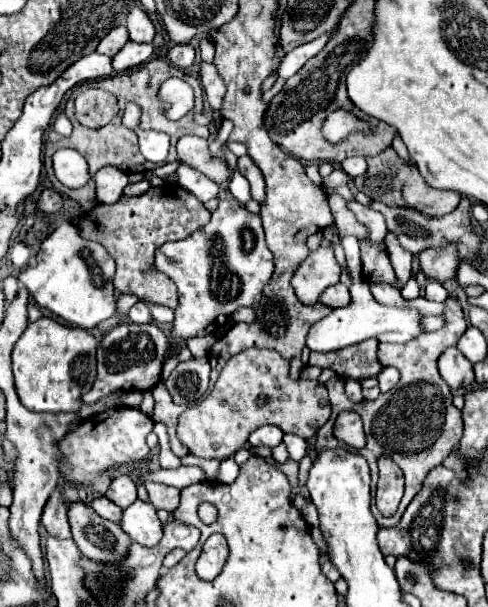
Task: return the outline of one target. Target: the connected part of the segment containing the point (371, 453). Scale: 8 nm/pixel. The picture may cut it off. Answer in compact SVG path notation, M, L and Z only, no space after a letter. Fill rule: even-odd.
M453 298L447 300L445 318L447 318L447 324L441 330L429 332L429 334L421 334L413 342L407 342L407 344L379 344L377 358L379 358L381 366L397 368L401 372L401 378L399 378L399 384L391 392L381 394L377 400L363 400L363 402L357 402L357 404L351 402L345 396L343 388L341 388L344 380L338 376L325 383L327 390L331 390L331 384L335 384L333 392L329 392L329 396L333 396L331 398L333 416L317 432L317 450L329 448L329 446L341 446L341 440L335 440L335 436L333 436L335 418L341 412L351 410L351 412L357 412L361 416L363 426L365 426L365 434L367 434L367 446L363 450L357 450L357 452L361 456L365 456L367 462L369 462L371 472L371 511L379 526L395 526L395 524L399 524L405 508L409 506L413 496L421 490L421 484L423 484L423 478L427 476L427 472L431 468L435 468L437 464L441 464L449 456L449 452L453 448L457 448L457 444L461 440L461 432L463 432L461 412L453 406L451 388L447 386L447 382L441 378L441 374L437 370L437 358L441 356L441 352L447 350L449 346L455 346L457 340L461 338L461 334L467 328L467 322L463 318L463 310ZM381 454L389 454L399 464L405 479L403 497L397 512L391 518L383 518L375 504L377 456L381 456Z

